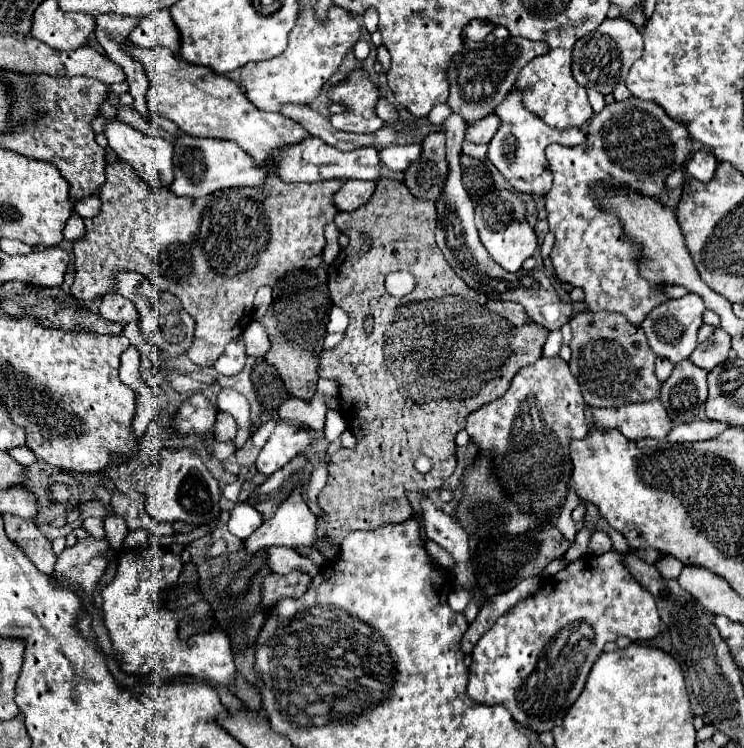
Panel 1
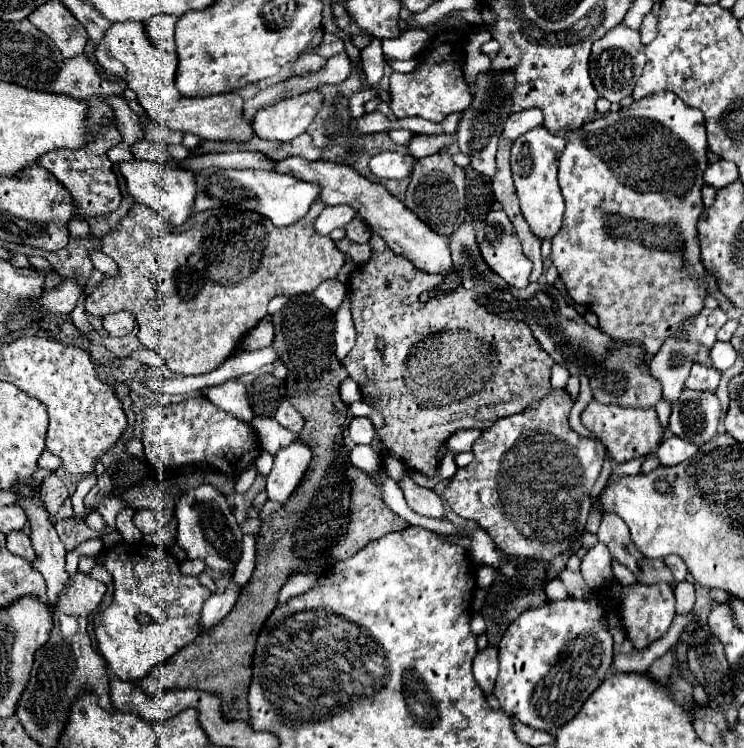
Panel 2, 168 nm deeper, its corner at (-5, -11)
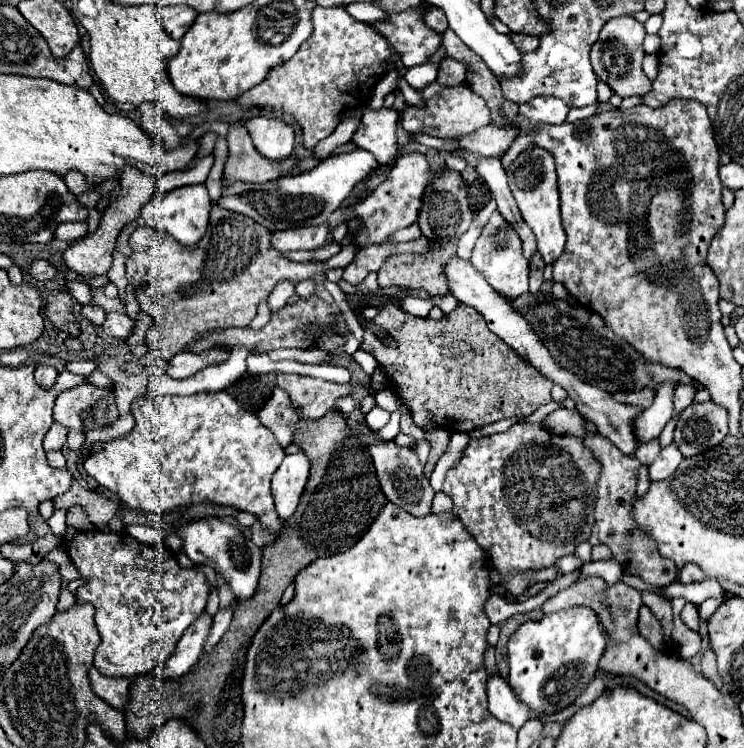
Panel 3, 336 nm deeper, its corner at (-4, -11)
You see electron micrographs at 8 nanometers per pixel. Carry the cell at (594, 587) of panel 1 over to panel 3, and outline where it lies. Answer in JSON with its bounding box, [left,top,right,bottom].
[507,606,605,714]

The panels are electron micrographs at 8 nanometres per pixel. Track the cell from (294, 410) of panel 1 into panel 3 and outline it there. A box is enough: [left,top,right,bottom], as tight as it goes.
[257,386,301,448]

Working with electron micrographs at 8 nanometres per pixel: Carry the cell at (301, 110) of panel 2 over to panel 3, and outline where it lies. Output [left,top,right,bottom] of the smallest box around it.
[243,116,295,162]

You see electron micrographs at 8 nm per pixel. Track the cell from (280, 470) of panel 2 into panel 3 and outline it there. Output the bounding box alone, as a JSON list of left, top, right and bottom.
[271,452,309,520]

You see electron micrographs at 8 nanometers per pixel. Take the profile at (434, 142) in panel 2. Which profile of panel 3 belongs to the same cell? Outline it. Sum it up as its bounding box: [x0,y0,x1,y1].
[457,124,519,158]

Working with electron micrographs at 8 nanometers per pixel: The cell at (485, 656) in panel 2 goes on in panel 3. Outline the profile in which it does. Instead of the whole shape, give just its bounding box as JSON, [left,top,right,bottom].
[487,676,531,730]

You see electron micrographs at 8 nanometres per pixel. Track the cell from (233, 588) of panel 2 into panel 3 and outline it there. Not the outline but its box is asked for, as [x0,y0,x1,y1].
[153,612,211,682]

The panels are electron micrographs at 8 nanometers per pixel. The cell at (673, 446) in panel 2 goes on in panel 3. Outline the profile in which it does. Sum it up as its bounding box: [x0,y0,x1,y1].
[649,444,683,482]

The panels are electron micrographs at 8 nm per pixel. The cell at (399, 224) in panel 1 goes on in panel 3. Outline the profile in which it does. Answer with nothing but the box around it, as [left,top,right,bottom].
[363,302,551,434]

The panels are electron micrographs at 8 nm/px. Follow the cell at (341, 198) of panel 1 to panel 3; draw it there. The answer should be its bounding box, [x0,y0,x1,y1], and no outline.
[271,226,329,252]

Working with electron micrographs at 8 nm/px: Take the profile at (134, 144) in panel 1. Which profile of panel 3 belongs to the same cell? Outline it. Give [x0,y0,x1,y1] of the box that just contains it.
[149,186,213,246]

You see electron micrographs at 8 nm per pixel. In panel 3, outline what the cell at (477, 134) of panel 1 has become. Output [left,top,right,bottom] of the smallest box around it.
[519,96,569,124]

